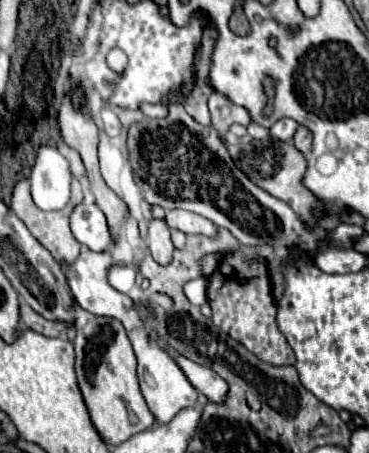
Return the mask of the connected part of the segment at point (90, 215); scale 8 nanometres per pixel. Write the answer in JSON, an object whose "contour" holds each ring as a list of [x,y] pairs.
{"contour":[[[78,203],[70,215],[72,235],[88,249],[110,249],[114,239],[110,237],[106,217],[94,203]]]}

